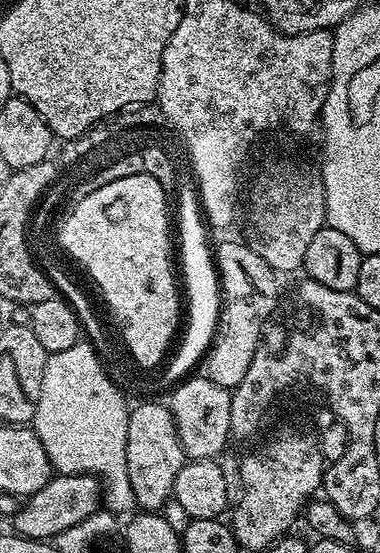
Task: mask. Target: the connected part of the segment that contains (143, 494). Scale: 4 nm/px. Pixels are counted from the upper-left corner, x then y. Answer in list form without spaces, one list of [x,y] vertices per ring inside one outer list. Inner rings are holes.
[[[165,403],[138,404],[130,408],[126,443],[128,480],[132,482],[135,505],[148,512],[158,512],[174,495],[176,474],[187,464],[188,457],[180,446],[174,416]]]

